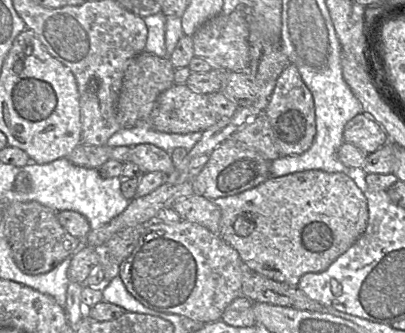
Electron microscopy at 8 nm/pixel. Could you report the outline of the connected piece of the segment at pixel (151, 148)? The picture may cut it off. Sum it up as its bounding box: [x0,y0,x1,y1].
[128,144,176,174]

